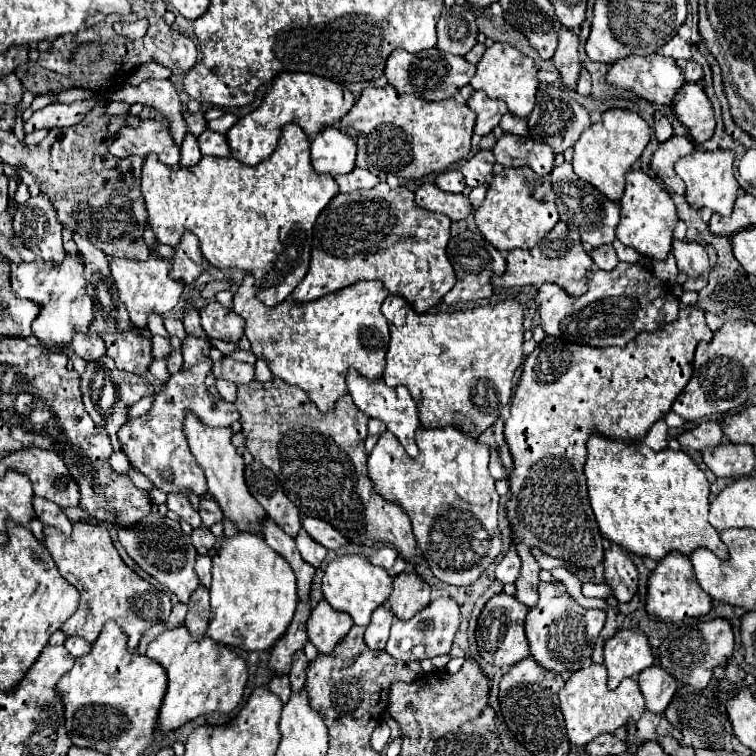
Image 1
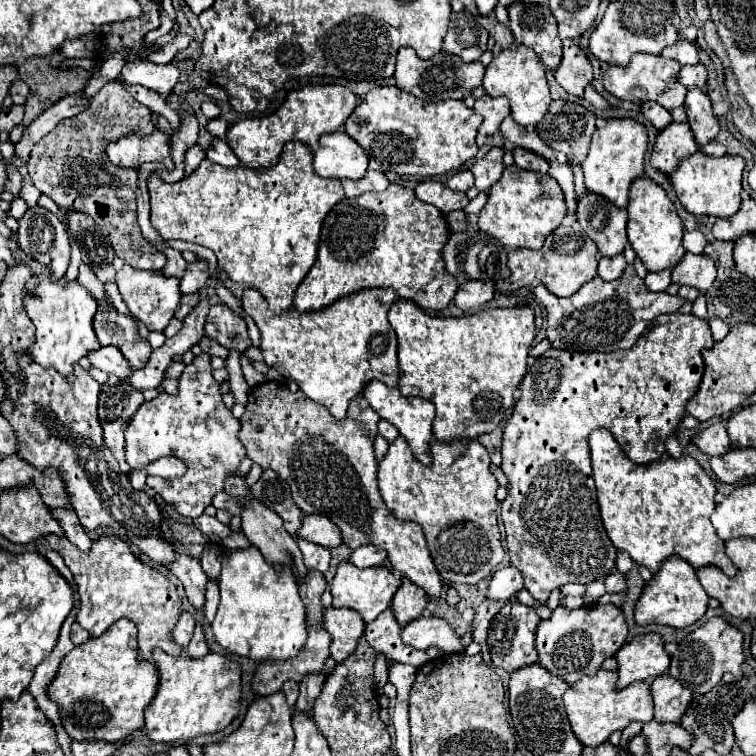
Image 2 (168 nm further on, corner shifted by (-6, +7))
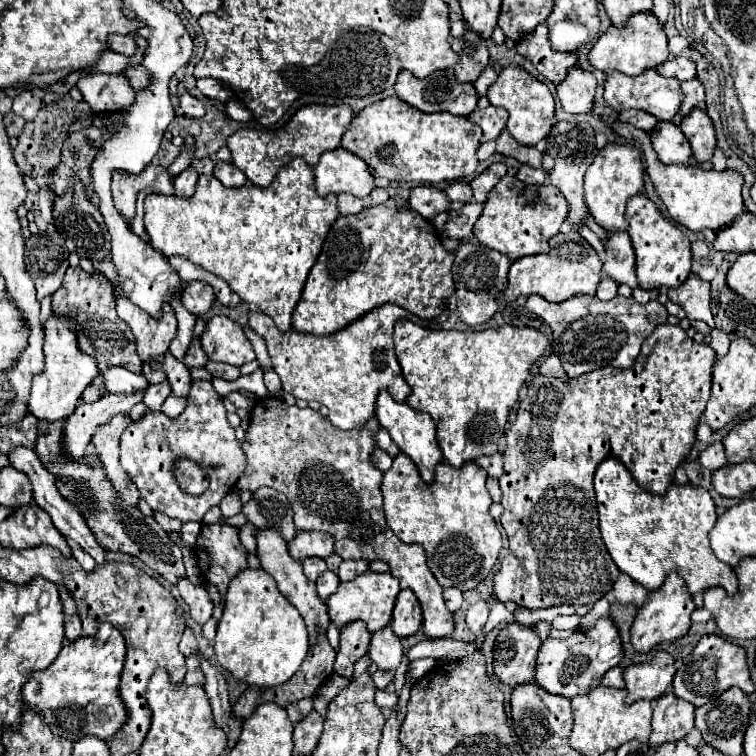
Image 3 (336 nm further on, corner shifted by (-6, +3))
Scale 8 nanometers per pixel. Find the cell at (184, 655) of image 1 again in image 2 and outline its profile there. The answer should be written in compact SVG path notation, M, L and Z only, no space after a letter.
M154 650L150 658L158 668L158 690L146 706L146 736L150 742L174 744L188 742L202 734L216 734L228 728L238 716L240 706L240 666L222 654L210 652L206 658L194 660L186 654L180 658L168 656L164 650Z

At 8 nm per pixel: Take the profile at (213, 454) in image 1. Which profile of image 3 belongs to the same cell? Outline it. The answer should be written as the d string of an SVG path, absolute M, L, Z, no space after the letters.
M264 528L264 530L258 530L258 546L256 546L256 556L262 564L262 568L276 580L280 592L298 608L300 616L304 618L306 626L308 626L308 632L310 632L310 638L316 636L316 626L320 626L322 630L326 630L330 618L328 618L328 610L326 610L326 604L318 598L316 594L316 584L310 582L304 572L302 572L302 562L292 558L290 552L288 552L288 542L282 538L282 534L274 528Z

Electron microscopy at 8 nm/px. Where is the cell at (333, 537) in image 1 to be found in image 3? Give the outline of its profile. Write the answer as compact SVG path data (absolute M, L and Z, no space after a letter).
M300 530L296 538L288 544L290 554L298 560L304 560L306 556L318 556L328 558L334 552L334 540L326 532L318 530Z

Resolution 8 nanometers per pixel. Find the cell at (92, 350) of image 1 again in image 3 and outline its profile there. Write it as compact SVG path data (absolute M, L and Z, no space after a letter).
M110 366L100 376L104 378L108 392L134 394L134 392L144 390L148 386L148 380L144 378L144 374L134 374L126 368L120 368L120 366Z

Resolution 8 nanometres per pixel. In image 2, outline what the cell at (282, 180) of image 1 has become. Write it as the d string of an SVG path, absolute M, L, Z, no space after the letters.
M288 142L274 168L222 168L208 158L184 180L164 184L156 174L148 178L150 190L150 222L164 240L184 240L214 250L218 266L236 284L258 290L274 314L282 314L292 306L292 298L318 254L320 228L326 214L344 198L340 180L320 178L312 168L312 150L302 142Z

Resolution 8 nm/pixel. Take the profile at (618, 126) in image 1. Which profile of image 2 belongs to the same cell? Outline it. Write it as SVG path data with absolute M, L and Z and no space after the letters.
M608 120L608 124L594 132L590 152L582 164L582 172L586 178L588 192L596 192L598 196L614 202L618 208L626 208L628 190L636 178L644 176L644 154L648 146L646 128L634 120Z

